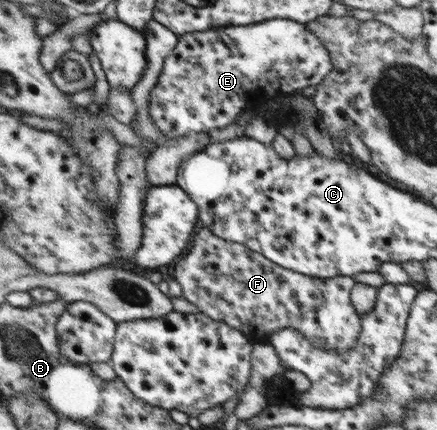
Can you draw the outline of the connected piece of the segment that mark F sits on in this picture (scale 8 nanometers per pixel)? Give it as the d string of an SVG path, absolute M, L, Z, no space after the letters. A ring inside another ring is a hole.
M205 227L195 234L193 246L189 250L186 249L181 254L180 261L173 265L173 278L181 285L183 298L187 302L197 306L197 310L209 318L241 331L252 342L269 342L273 332L285 328L301 332L304 339L314 348L337 355L351 351L358 342L362 322L350 300L351 291L356 283L352 277L336 276L321 279L293 272L271 262L263 254L252 251L241 243L215 236Z

